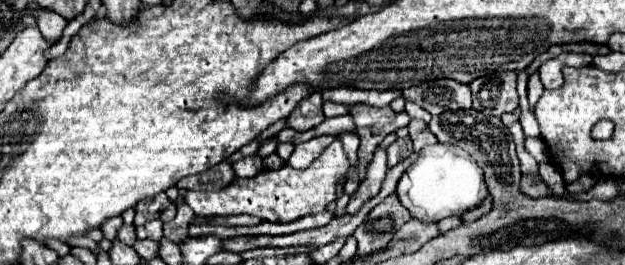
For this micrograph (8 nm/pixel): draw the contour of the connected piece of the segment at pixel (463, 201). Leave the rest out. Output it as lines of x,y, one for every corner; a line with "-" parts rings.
427,145
419,151
417,161
403,173
397,195
401,205
423,223
437,223
451,215
463,215
487,197
487,185
479,165
457,145

